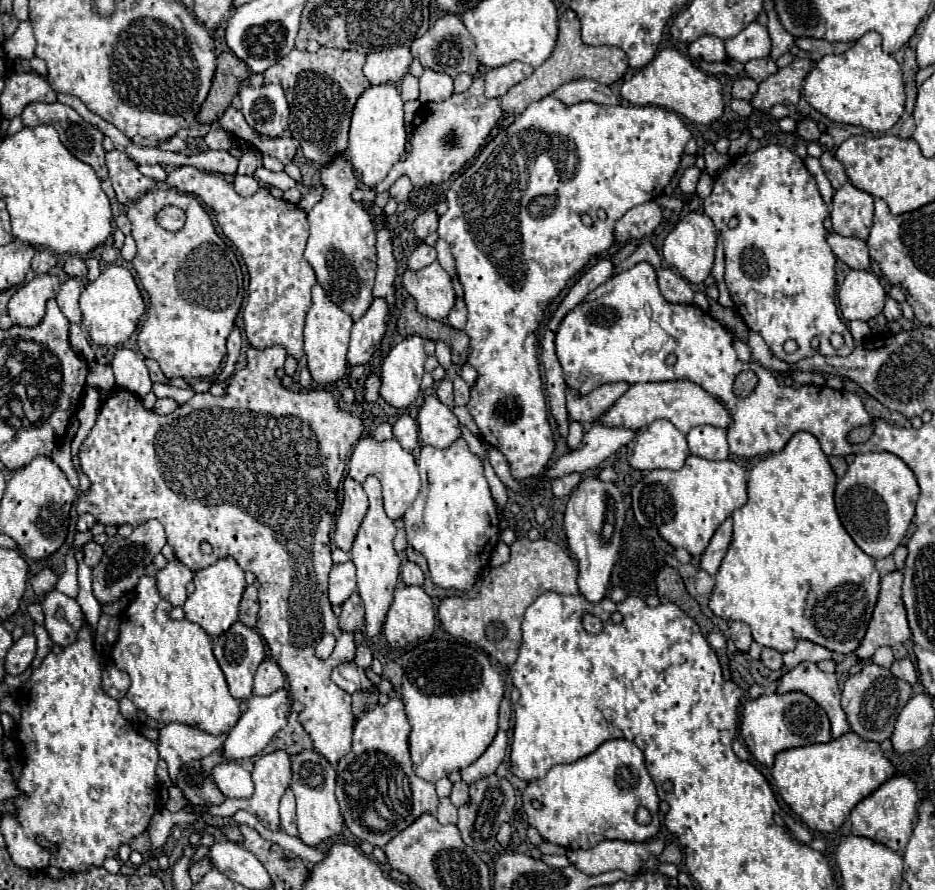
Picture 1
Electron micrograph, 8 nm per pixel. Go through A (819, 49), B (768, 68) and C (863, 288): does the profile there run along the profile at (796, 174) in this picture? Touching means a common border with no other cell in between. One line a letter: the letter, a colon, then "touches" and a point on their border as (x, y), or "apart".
A: apart
B: apart
C: touches (836, 301)

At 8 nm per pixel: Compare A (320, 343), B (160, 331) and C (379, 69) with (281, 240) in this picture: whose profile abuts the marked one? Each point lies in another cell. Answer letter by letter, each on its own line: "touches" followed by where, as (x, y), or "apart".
A: touches (305, 318)
B: touches (192, 195)
C: apart

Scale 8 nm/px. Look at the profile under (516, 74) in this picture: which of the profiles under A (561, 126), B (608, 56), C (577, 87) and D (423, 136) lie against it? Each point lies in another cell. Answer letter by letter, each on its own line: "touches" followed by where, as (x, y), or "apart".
A: apart
B: touches (518, 83)
C: apart
D: touches (483, 89)

